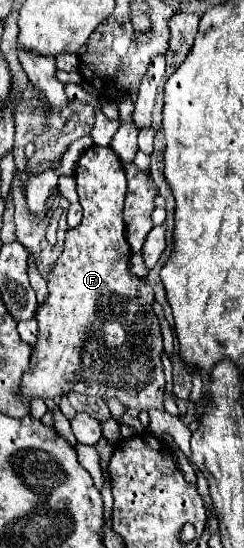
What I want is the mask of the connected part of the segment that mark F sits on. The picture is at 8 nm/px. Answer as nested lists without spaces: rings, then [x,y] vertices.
[[[89,147],[81,153],[75,167],[77,195],[83,207],[83,219],[77,227],[65,231],[65,245],[57,261],[47,275],[49,295],[37,309],[37,343],[31,353],[31,367],[23,373],[19,393],[27,399],[47,399],[69,391],[95,395],[95,397],[117,397],[123,405],[137,411],[163,409],[165,375],[163,375],[163,339],[159,317],[153,311],[153,289],[151,285],[133,275],[129,269],[131,247],[125,239],[123,223],[123,201],[125,201],[125,171],[111,147]]]

